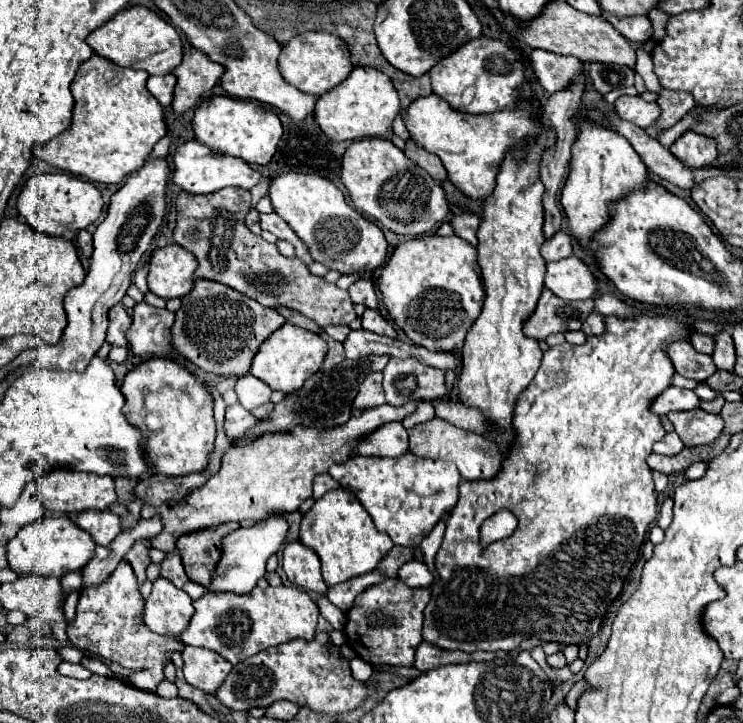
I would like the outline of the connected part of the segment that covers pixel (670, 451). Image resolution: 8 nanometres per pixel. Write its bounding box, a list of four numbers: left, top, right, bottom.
[653,431,683,455]

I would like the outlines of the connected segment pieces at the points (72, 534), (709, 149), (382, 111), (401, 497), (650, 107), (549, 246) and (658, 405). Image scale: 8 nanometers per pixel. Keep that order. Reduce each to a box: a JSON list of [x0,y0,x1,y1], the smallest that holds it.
[[7,517,95,577],[669,131,719,167],[315,67,401,141],[329,453,459,547],[615,95,661,129],[541,231,573,261],[651,387,701,415]]

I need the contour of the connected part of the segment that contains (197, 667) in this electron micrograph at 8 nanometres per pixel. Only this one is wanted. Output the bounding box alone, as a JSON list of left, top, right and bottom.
[183,649,231,693]

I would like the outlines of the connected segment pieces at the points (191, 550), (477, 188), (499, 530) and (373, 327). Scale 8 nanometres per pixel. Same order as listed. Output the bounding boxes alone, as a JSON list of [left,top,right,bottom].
[[177,523,241,587],[403,93,539,199],[481,509,517,547],[361,309,397,337]]

